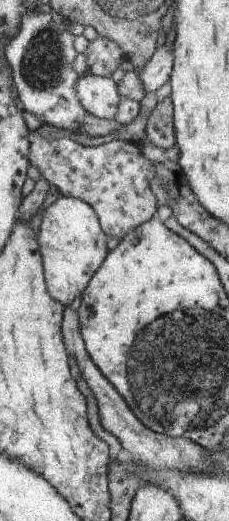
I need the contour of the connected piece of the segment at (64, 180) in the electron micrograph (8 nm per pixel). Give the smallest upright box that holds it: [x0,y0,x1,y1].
[30,131,158,240]

